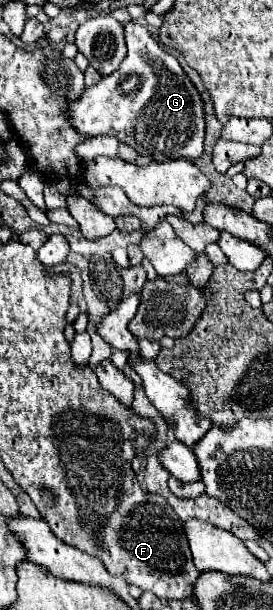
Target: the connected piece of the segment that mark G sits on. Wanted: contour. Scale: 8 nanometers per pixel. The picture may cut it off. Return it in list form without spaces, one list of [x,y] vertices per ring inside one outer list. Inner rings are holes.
[[[129,21],[123,25],[123,31],[129,49],[127,59],[113,75],[103,77],[93,87],[87,87],[75,103],[69,103],[69,117],[73,121],[73,127],[83,135],[113,135],[121,143],[129,143],[129,119],[133,119],[133,149],[139,155],[149,155],[157,163],[165,159],[199,159],[203,155],[205,141],[205,111],[199,91],[181,69],[177,57],[163,51],[163,47],[151,37],[151,33],[143,25]]]

